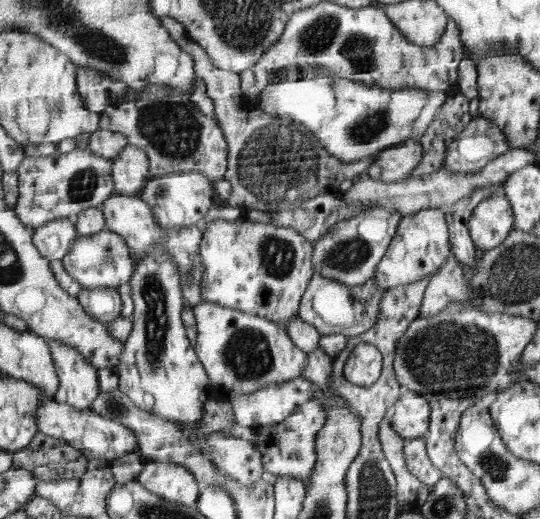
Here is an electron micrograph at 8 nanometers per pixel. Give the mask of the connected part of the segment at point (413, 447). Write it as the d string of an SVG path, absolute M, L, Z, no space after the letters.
M426 437L415 440L406 440L404 453L409 470L421 479L425 489L431 489L444 477L443 471L433 465L428 455L428 442Z

